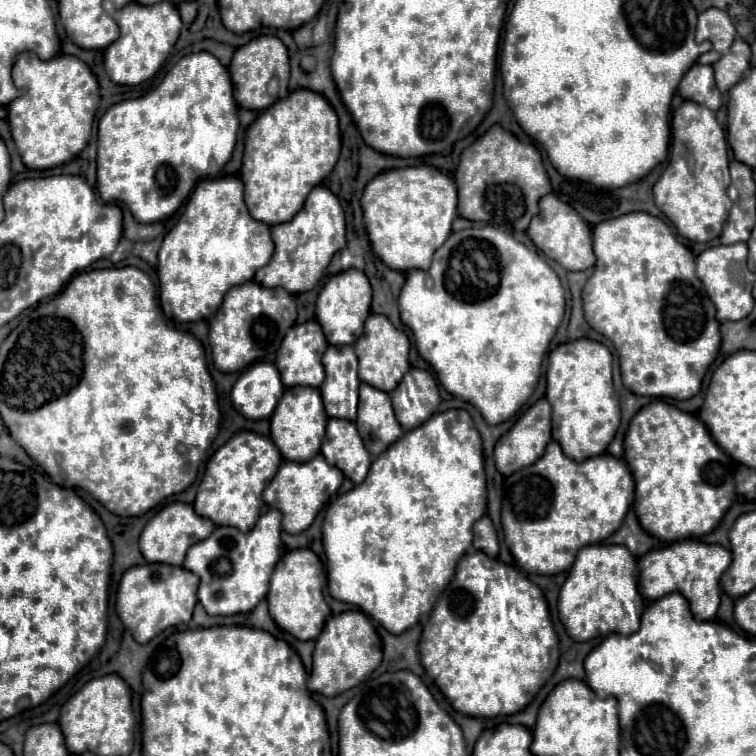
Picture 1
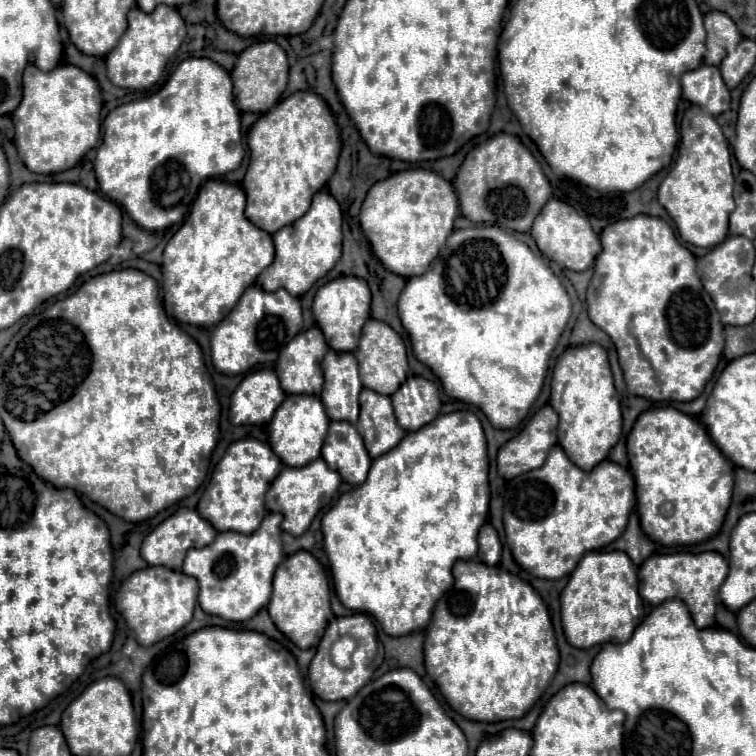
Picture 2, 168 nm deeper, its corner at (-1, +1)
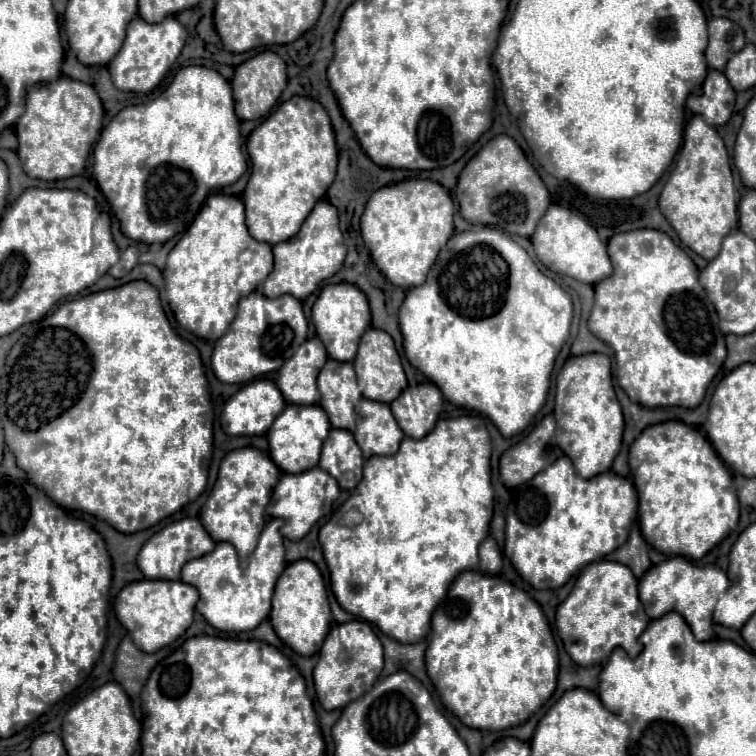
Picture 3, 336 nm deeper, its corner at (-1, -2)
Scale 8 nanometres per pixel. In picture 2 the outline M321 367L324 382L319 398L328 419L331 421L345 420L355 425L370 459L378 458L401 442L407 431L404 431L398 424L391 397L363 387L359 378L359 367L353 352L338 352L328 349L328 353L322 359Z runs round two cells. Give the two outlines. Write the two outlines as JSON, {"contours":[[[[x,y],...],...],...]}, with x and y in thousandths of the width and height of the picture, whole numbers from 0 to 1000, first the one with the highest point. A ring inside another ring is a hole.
{"contours":[[[[434,462],[425,485],[429,505],[422,526],[434,554],[456,556],[470,562],[475,552],[475,522],[480,508],[467,466]]],[[[480,512],[475,522],[475,540],[470,566],[489,607],[519,595],[538,573],[526,561],[517,525]]]]}

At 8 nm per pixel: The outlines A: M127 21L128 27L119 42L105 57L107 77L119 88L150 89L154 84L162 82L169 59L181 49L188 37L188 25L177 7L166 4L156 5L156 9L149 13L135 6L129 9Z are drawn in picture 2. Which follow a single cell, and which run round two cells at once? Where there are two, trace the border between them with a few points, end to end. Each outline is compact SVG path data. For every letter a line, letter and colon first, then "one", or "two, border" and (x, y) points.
A: one

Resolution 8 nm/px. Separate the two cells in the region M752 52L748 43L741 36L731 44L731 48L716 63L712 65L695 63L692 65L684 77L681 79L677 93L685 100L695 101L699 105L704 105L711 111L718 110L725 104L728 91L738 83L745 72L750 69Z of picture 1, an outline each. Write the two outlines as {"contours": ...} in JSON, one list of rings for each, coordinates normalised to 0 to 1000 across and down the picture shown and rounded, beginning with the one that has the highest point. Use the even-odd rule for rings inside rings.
{"contours":[[[[975,46],[963,69],[942,85],[944,104],[955,126],[962,127],[963,120],[992,91],[993,75],[995,69],[991,58]]],[[[919,83],[901,104],[896,123],[906,132],[919,134],[940,147],[950,146],[959,138],[960,128],[951,122],[944,104],[942,86]]]]}

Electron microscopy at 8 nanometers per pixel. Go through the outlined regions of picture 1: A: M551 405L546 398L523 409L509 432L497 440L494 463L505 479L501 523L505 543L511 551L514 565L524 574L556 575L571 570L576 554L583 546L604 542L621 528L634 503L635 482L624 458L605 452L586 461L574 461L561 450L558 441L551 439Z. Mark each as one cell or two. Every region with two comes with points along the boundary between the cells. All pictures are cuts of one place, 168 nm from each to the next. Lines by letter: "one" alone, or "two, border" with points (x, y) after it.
A: two, border (551, 439), (542, 455), (535, 462), (516, 470), (507, 477)

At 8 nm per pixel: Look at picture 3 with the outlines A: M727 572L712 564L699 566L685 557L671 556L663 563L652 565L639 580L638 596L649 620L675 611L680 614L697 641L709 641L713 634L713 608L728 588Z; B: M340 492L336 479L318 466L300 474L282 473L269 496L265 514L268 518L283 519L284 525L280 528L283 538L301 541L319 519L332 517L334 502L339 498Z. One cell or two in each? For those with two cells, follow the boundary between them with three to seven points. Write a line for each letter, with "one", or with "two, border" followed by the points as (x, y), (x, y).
A: one
B: one

